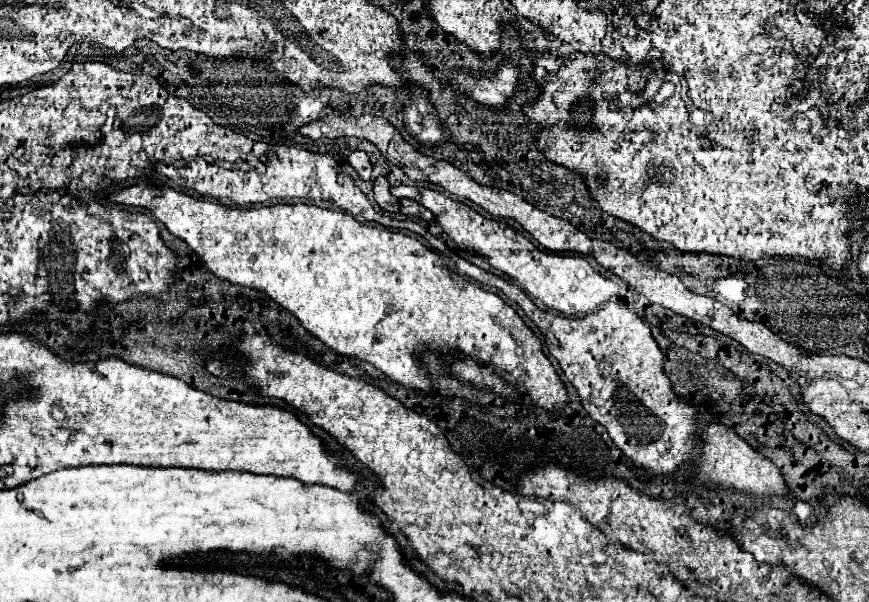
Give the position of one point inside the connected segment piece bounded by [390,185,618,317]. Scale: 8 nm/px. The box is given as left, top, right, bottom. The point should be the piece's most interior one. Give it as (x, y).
(568, 284)

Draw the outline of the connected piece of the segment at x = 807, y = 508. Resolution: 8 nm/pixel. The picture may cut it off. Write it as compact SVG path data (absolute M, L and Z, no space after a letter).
M794 501L794 507L792 507L792 511L794 511L794 515L800 519L800 523L808 523L808 521L810 521L810 517L814 515L814 509L812 509L812 505L808 505L808 503L802 503L802 501Z

